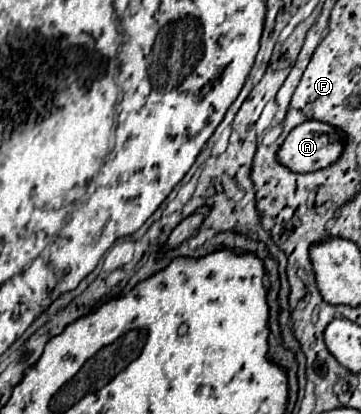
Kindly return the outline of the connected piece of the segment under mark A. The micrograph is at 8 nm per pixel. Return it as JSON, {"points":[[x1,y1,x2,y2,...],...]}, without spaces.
{"points":[[321,121,297,125,277,151,277,161,293,173,309,173,335,163,343,153,343,139]]}

